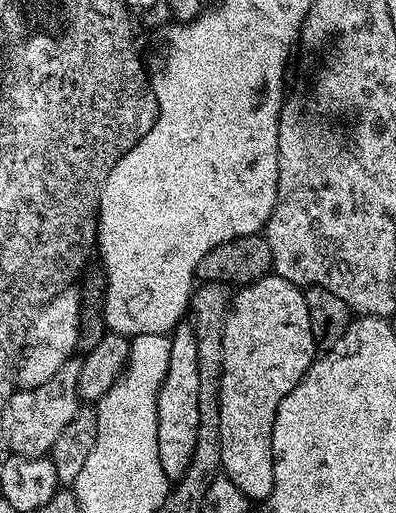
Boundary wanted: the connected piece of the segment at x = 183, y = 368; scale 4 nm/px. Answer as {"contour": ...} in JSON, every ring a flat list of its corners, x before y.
{"contour":[[181,323,170,334,170,363,158,391,158,459,162,459,162,471,166,471,169,482,175,483,184,476,194,455,194,443,198,439,198,361,196,359,196,333,191,324]]}

